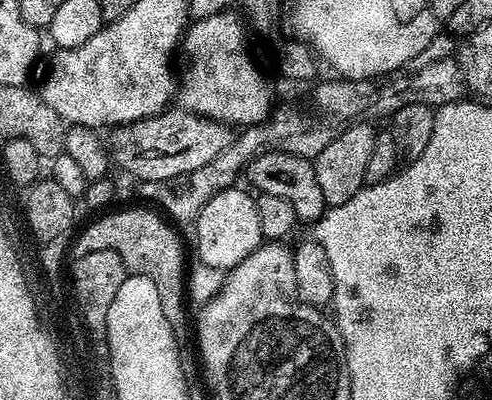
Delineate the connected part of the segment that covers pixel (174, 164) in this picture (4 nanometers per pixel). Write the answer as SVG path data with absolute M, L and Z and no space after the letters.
M170 107L164 113L148 117L142 121L132 121L112 130L111 153L130 173L142 181L170 181L172 177L182 177L215 159L233 142L234 130L222 121L212 121L188 109Z

